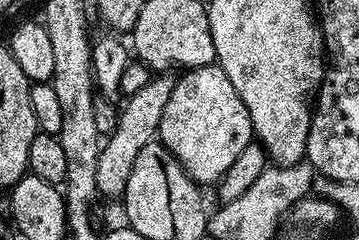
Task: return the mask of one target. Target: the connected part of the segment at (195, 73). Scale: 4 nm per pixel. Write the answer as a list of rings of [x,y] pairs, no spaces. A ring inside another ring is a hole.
[[[196,66],[178,75],[173,96],[169,96],[169,104],[165,104],[165,112],[161,116],[159,125],[158,141],[163,143],[163,147],[176,158],[185,168],[185,172],[200,187],[218,183],[225,172],[229,172],[233,160],[237,160],[237,155],[243,151],[245,144],[253,140],[255,129],[249,120],[249,108],[237,96],[237,88],[233,88],[233,80],[225,76],[225,72],[218,66]]]

